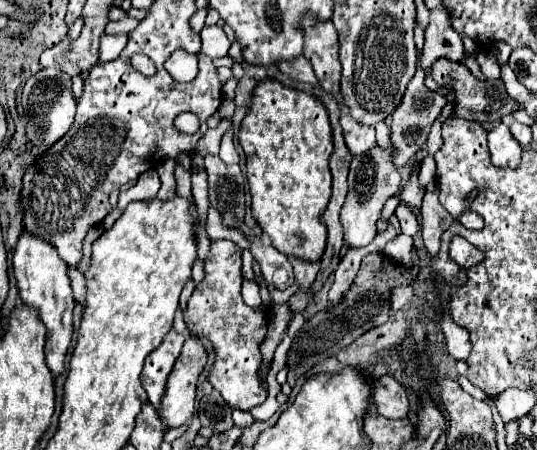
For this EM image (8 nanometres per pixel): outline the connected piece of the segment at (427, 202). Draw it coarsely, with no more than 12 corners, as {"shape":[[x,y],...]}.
{"shape":[[431,181],[421,207],[421,233],[429,257],[439,253],[441,235],[453,217],[439,203]]}

